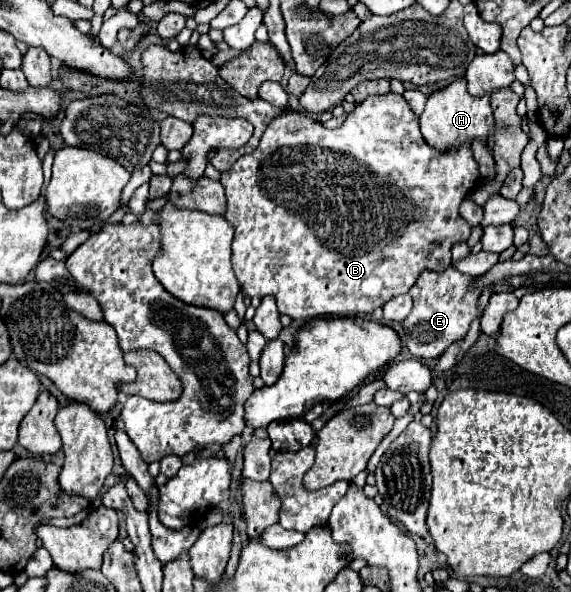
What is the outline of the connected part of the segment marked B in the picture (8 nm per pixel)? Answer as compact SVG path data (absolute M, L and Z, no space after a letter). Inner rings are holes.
M387 93L371 95L363 103L357 103L355 109L347 115L345 123L335 131L321 127L319 121L313 121L307 115L283 109L283 113L267 125L259 147L251 155L243 155L241 159L237 159L231 171L221 173L221 183L227 195L225 219L235 229L232 241L232 268L245 295L273 295L277 299L279 311L289 315L291 319L313 319L319 315L369 317L377 307L383 307L395 295L407 293L423 271L445 271L451 265L451 247L455 243L467 241L471 235L471 225L459 215L459 205L479 183L479 165L473 157L469 143L451 147L447 151L437 151L435 147L429 147L419 131L417 115L411 111L405 97L397 93Z

